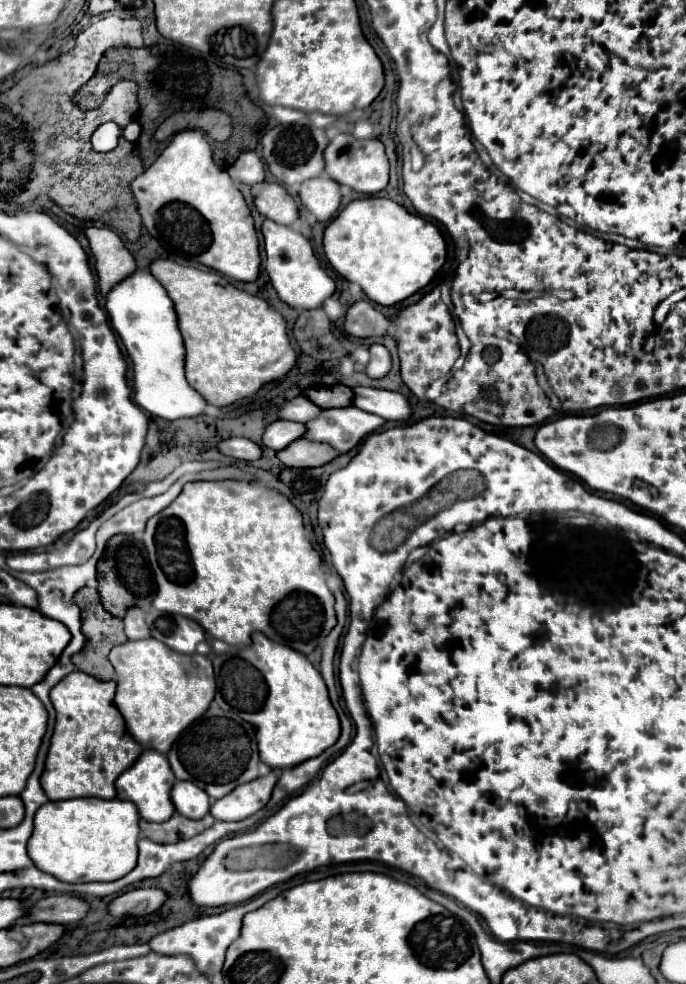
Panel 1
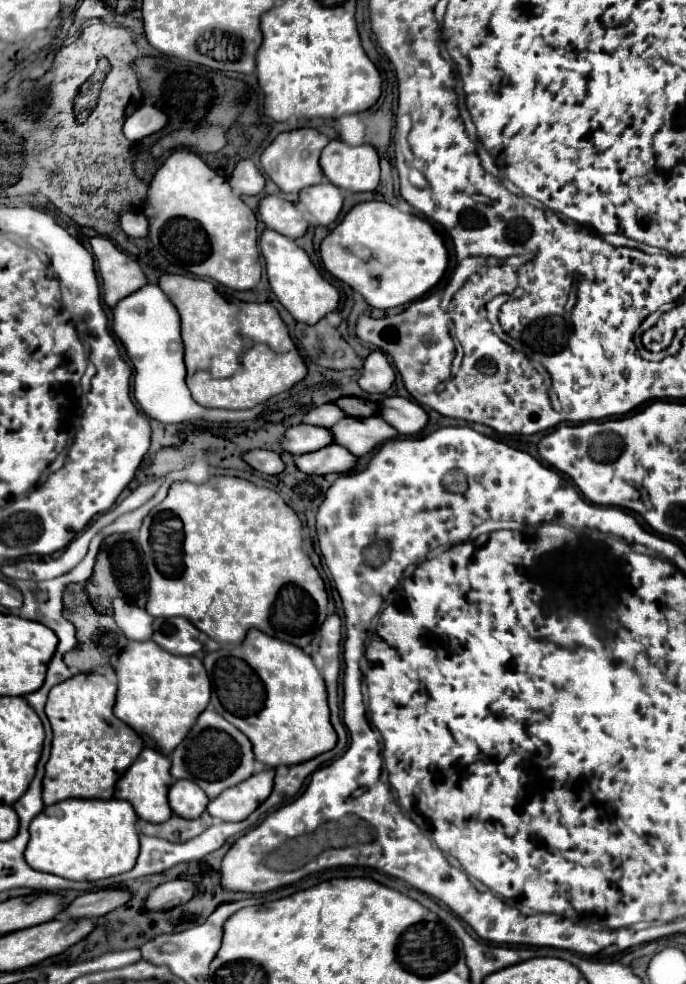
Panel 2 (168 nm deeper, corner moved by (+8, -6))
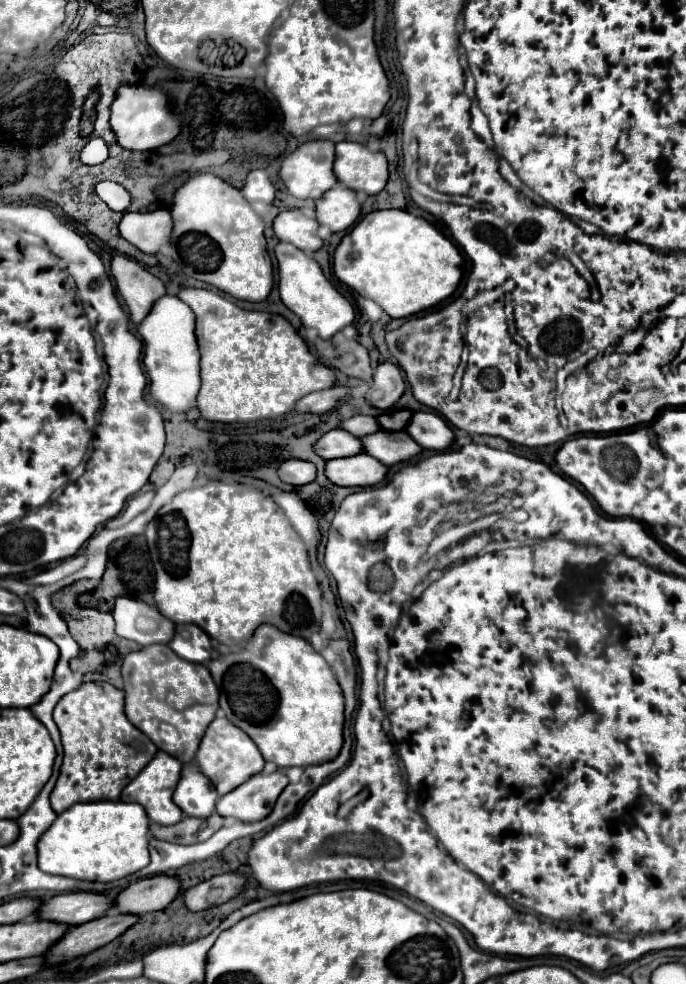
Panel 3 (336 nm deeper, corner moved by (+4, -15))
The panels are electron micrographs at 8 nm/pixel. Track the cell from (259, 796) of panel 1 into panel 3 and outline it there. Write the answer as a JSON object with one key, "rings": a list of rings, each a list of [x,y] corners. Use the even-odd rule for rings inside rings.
{"rings":[[[276,770],[272,774],[258,772],[236,790],[222,796],[216,802],[216,812],[220,816],[234,816],[242,822],[262,820],[272,812],[286,784],[288,776],[282,770]]]}

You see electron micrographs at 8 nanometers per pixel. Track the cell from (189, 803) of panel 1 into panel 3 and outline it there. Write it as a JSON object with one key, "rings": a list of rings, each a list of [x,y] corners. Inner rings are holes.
{"rings":[[[186,764],[182,770],[182,778],[178,782],[178,788],[174,792],[174,802],[182,808],[184,814],[204,818],[214,812],[216,804],[216,788],[198,772],[196,764]]]}

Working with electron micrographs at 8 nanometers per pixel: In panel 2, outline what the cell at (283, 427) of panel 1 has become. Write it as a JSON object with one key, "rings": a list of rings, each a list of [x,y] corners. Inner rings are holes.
{"rings":[[[292,425],[286,429],[282,437],[282,449],[292,455],[302,455],[302,453],[312,453],[318,451],[320,447],[326,447],[332,443],[332,435],[324,427],[314,427],[314,425]]]}

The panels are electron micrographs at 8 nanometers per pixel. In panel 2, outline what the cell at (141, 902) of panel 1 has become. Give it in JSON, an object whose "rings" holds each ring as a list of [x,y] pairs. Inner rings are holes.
{"rings":[[[170,881],[164,885],[158,885],[150,891],[150,895],[144,901],[146,911],[164,911],[172,909],[176,905],[182,905],[192,899],[196,891],[196,885],[190,881]]]}

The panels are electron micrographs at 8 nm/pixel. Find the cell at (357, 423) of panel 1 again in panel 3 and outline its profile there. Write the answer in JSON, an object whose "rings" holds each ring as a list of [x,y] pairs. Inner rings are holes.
{"rings":[[[380,430],[372,436],[364,436],[362,442],[364,442],[364,452],[378,458],[386,466],[408,462],[422,452],[420,444],[414,442],[406,430],[400,430],[400,432]]]}

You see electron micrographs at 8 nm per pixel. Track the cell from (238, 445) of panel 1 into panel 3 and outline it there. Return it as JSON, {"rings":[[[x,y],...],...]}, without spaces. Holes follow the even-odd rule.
{"rings":[[[286,460],[278,468],[278,476],[292,486],[308,484],[316,478],[316,474],[318,474],[316,466],[312,462],[306,462],[306,460]]]}

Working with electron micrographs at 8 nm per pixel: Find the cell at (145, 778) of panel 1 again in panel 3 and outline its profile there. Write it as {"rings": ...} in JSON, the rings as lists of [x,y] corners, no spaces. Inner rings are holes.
{"rings":[[[160,750],[150,760],[150,764],[124,788],[122,800],[124,802],[138,802],[138,804],[142,804],[146,808],[146,812],[148,812],[152,822],[162,824],[162,826],[172,826],[172,824],[176,824],[184,816],[182,810],[172,802],[172,794],[174,794],[176,784],[180,780],[180,772],[182,772],[182,764],[174,756],[170,756],[170,754]]]}

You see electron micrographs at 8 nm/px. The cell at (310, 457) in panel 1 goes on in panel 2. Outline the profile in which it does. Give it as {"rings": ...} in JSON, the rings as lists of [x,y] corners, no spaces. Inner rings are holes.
{"rings":[[[326,445],[318,451],[296,455],[294,465],[308,475],[328,475],[328,473],[346,473],[356,465],[356,457],[340,445]]]}

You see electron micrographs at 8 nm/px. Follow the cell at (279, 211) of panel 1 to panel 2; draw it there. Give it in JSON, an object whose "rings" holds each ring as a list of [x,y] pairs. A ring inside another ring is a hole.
{"rings":[[[266,195],[264,199],[260,199],[258,213],[260,213],[260,219],[266,223],[266,227],[270,227],[290,239],[302,237],[308,227],[308,223],[300,215],[300,211],[290,201],[280,199],[276,195]]]}

